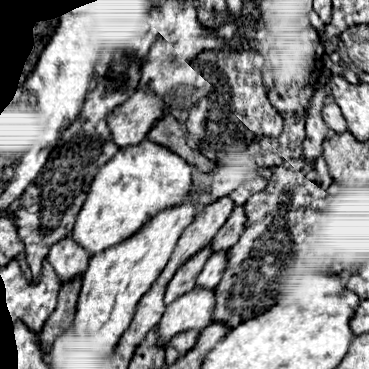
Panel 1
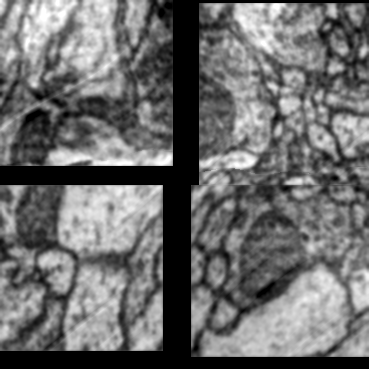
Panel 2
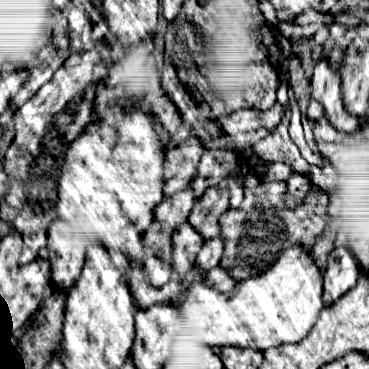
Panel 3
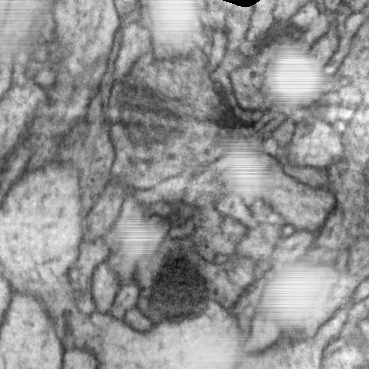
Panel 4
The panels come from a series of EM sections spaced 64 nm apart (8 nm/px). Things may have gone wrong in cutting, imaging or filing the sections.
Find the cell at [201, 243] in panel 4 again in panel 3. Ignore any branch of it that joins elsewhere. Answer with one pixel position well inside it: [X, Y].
[298, 185]

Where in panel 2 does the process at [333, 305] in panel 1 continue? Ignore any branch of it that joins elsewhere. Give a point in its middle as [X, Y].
[308, 320]

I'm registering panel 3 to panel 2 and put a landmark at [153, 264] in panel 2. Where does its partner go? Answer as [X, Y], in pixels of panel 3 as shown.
[171, 239]

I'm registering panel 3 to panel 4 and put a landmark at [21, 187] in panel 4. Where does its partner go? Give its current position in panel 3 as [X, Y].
[81, 152]

